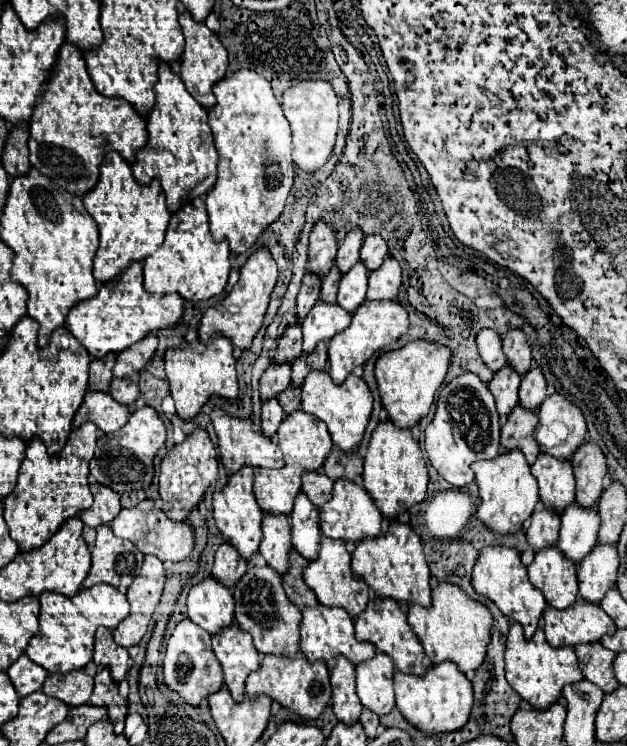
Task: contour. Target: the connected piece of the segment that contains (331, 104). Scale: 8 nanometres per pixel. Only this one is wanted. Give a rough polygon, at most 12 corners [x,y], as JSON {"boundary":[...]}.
{"boundary":[[295,82],[281,100],[293,162],[319,170],[337,134],[329,82]]}

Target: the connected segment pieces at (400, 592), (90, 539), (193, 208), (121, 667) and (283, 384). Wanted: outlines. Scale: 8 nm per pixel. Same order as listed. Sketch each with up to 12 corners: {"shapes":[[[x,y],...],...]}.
{"shapes":[[[409,524],[359,542],[353,578],[379,598],[431,606],[431,572]],[[91,484],[93,506],[79,514],[83,538],[95,542],[95,528],[121,512],[117,492]],[[205,200],[171,216],[143,260],[145,290],[199,302],[225,292],[229,244]],[[97,628],[95,664],[109,668],[119,684],[129,672],[129,654],[109,628]],[[271,362],[261,376],[261,400],[291,384],[291,366]]]}

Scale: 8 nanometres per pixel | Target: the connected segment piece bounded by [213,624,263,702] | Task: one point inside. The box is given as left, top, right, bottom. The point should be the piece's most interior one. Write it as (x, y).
(234, 649)

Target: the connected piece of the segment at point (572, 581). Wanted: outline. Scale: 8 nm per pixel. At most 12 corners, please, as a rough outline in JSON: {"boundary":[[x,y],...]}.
{"boundary":[[557,546],[537,552],[527,574],[549,606],[577,602],[577,566]]}

